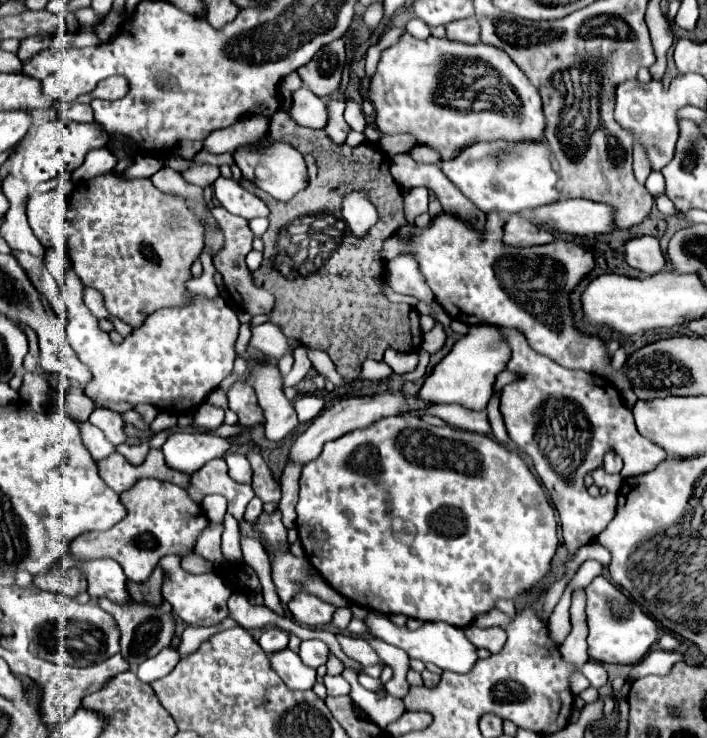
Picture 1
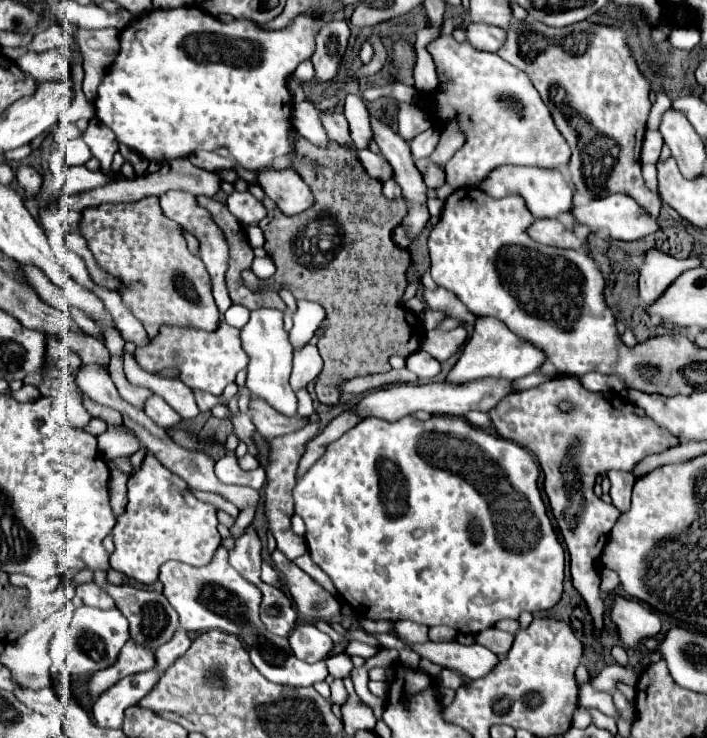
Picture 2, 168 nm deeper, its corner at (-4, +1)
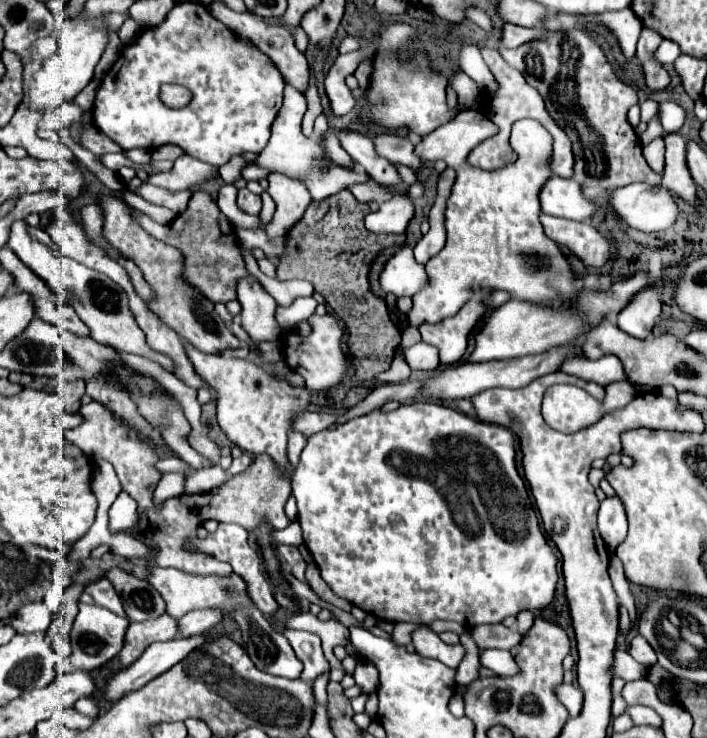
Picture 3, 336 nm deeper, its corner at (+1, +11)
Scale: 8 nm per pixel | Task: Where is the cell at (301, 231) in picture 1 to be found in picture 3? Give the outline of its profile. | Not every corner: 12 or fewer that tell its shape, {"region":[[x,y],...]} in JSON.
{"region":[[346,189],[290,229],[278,279],[306,279],[348,327],[354,377],[392,363],[400,329],[370,291],[384,249]]}

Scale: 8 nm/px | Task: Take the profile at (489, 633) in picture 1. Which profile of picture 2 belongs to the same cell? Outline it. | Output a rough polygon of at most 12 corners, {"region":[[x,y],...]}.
{"region":[[495,627],[475,635],[495,655],[507,655],[513,635]]}

